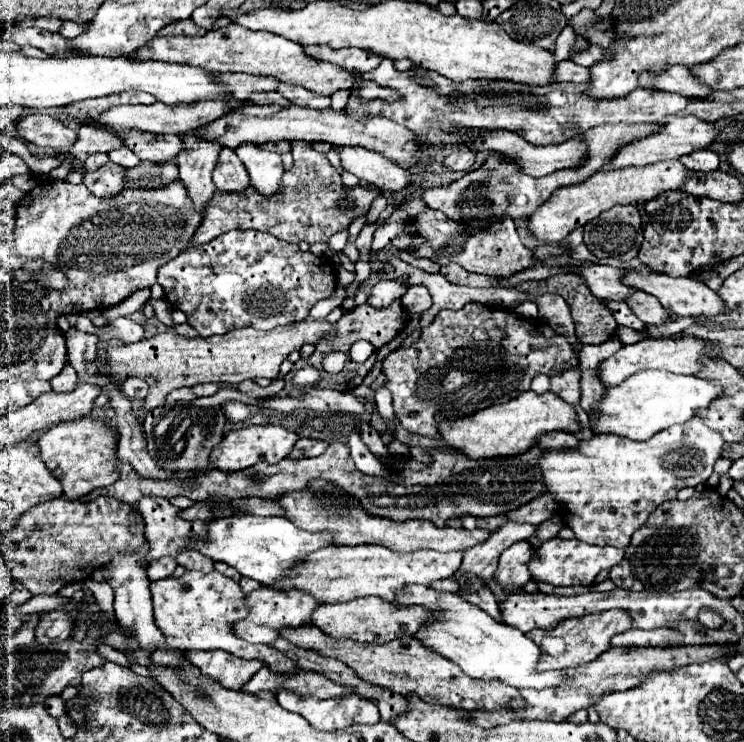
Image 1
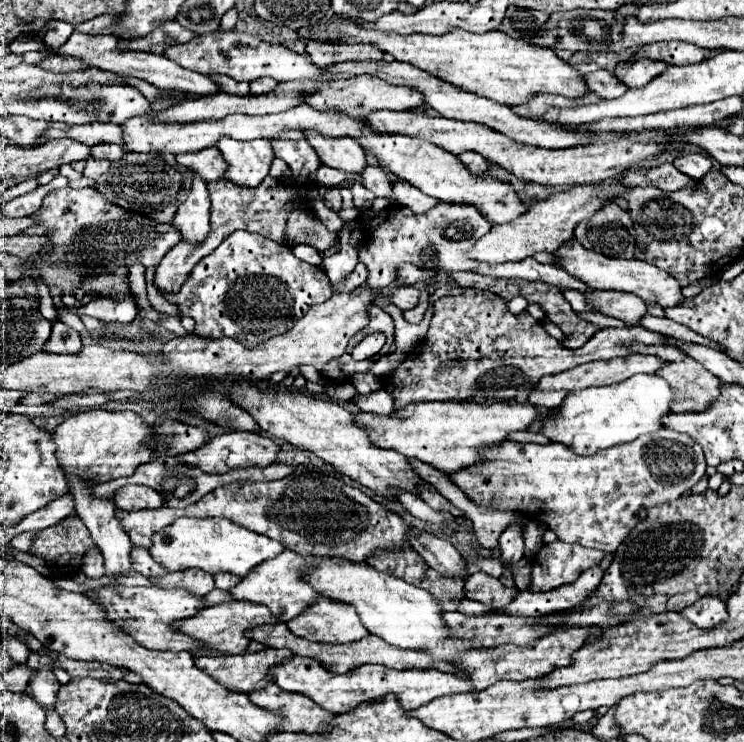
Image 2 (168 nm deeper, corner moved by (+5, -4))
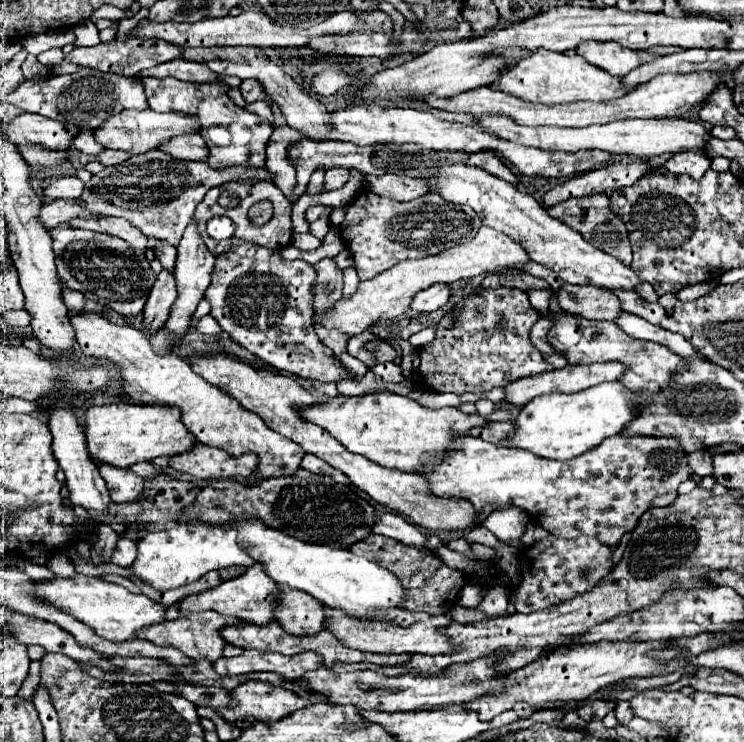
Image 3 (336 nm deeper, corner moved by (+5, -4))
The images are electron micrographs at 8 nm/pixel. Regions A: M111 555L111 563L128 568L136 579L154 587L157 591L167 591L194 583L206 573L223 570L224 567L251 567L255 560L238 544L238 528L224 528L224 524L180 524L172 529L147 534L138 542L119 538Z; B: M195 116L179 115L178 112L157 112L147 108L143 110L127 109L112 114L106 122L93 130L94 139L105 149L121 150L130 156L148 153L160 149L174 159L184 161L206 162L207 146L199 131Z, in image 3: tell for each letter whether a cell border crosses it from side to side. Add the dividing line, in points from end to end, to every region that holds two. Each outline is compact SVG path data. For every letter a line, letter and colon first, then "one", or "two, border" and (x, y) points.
A: two, border (136, 542), (136, 554), (128, 568)
B: two, border (197, 133), (179, 134), (162, 142), (156, 148)

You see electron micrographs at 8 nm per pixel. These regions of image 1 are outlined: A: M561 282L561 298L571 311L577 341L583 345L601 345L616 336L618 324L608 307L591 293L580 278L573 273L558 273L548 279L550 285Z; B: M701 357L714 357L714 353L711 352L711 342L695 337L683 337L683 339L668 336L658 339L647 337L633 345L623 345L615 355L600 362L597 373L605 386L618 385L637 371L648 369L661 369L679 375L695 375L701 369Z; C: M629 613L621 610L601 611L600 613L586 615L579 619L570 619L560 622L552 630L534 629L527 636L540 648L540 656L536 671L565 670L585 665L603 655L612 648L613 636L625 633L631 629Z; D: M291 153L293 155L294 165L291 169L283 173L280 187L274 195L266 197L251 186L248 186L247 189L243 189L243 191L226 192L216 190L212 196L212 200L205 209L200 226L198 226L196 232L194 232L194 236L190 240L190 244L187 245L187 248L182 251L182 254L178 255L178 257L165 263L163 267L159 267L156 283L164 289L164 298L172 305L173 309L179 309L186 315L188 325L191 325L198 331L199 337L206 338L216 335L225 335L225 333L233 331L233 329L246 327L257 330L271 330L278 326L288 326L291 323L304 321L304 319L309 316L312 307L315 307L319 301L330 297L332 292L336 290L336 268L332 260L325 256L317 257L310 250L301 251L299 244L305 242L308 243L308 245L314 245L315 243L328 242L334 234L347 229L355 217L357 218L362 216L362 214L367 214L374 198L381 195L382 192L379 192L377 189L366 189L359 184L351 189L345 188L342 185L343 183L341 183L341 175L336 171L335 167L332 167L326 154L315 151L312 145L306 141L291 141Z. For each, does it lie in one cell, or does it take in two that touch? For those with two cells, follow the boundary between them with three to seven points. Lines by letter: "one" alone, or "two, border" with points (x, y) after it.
A: one
B: one
C: one
D: two, border (298, 244), (282, 240), (261, 230), (233, 228), (200, 246), (187, 248)

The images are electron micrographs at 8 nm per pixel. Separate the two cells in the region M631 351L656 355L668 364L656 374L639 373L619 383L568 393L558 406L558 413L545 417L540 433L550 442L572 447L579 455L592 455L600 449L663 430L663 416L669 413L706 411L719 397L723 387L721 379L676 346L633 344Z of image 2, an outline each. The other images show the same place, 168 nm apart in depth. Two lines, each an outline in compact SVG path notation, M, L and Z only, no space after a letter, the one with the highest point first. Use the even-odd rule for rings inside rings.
M633 344L631 347L633 353L651 354L664 359L668 364L661 368L656 375L663 377L672 390L676 392L676 399L672 403L671 412L673 413L700 413L706 411L717 400L722 390L723 382L719 377L708 371L702 363L695 362L695 359L684 354L676 346L648 346L643 344Z
M639 373L602 387L590 387L567 394L558 413L544 419L543 433L550 442L572 447L579 455L592 455L600 449L629 443L640 435L663 430L663 416L669 415L676 392L656 374Z

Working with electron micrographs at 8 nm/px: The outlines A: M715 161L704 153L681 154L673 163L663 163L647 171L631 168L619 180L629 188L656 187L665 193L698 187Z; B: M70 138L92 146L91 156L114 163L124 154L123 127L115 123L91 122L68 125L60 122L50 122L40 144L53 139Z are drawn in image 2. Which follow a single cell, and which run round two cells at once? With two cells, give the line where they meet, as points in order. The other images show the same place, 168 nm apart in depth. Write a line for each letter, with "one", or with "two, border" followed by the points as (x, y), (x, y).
A: two, border (672, 164), (684, 174), (699, 180)
B: two, border (92, 146), (103, 142), (110, 142), (120, 144), (123, 147)

